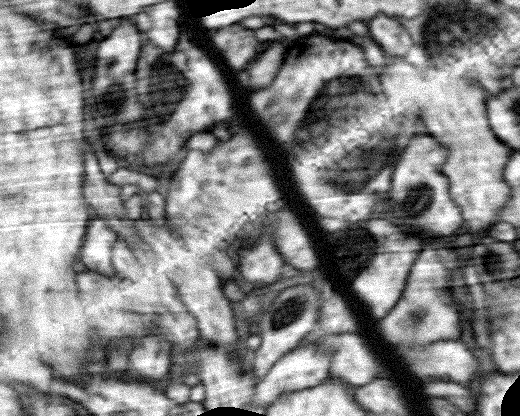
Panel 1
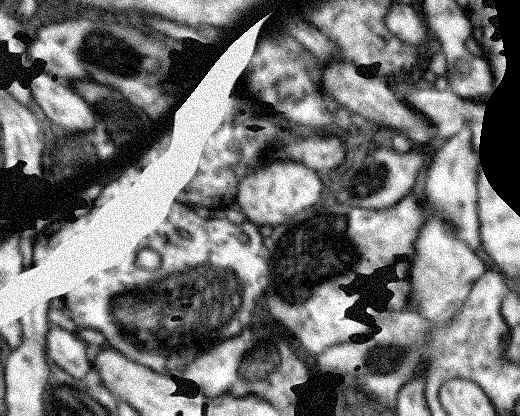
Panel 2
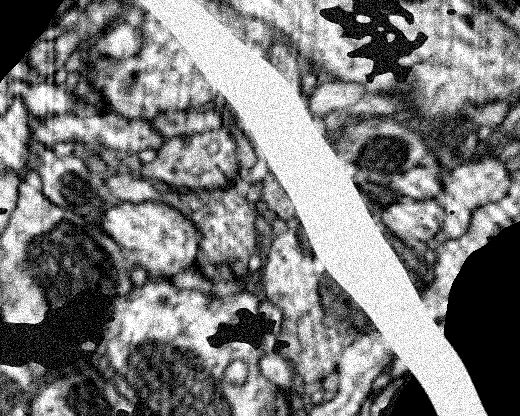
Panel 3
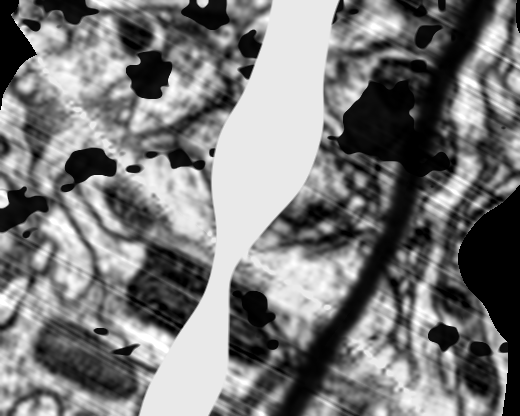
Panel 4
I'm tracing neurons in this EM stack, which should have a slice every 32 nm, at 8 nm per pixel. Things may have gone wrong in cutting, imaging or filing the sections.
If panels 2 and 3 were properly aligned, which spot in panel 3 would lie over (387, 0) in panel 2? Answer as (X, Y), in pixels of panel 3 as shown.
(150, 32)

